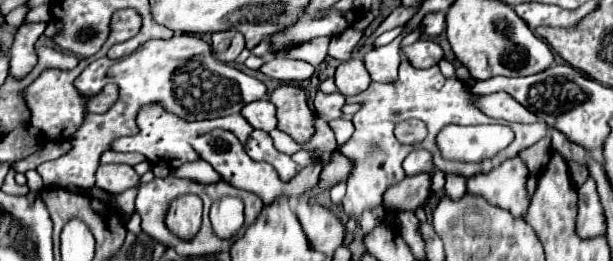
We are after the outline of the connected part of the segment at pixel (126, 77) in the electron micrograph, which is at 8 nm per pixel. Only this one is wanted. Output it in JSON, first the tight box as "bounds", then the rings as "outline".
{"bounds":[36,34,266,188],"outline":[[[174,34],[170,40],[148,40],[130,56],[116,60],[104,74],[104,58],[92,62],[74,82],[76,90],[84,98],[96,96],[106,84],[118,86],[118,100],[104,114],[84,114],[84,122],[70,138],[72,148],[66,156],[40,164],[36,170],[46,188],[92,188],[94,172],[100,166],[100,156],[112,148],[112,142],[122,136],[134,136],[138,132],[136,116],[144,106],[160,104],[166,112],[186,120],[210,120],[228,114],[240,114],[240,110],[256,100],[266,98],[266,86],[248,74],[218,62],[210,46],[190,34]]]}

